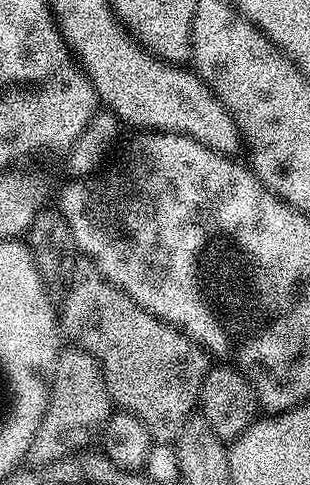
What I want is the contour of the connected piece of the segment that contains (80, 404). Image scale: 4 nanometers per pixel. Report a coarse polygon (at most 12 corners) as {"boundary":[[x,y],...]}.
{"boundary":[[66,347],[27,457],[80,454],[111,417],[99,362]]}

